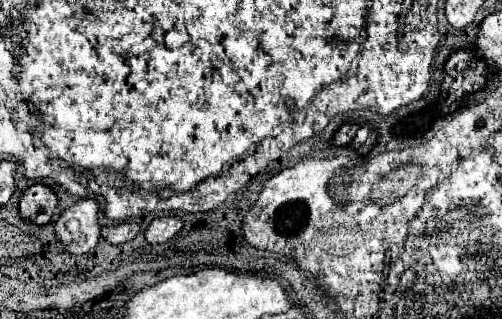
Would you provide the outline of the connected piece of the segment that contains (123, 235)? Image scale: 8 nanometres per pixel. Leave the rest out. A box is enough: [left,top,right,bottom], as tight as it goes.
[102,222,140,244]

